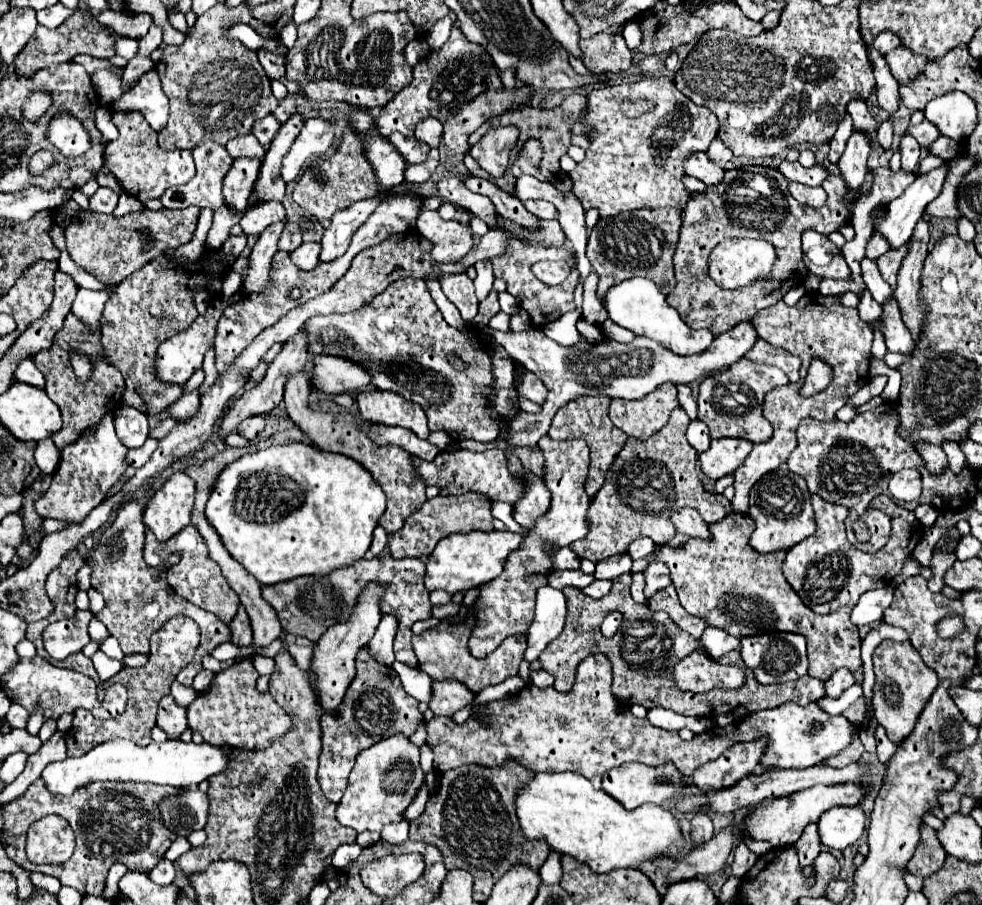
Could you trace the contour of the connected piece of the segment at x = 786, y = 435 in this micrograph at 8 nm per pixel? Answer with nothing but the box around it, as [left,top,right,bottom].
[732,292,874,512]

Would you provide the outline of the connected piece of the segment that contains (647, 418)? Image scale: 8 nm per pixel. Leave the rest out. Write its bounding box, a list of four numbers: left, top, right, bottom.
[608,386,678,440]

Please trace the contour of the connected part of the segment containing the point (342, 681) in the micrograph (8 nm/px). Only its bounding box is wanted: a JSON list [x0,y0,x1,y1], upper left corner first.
[310,584,384,712]

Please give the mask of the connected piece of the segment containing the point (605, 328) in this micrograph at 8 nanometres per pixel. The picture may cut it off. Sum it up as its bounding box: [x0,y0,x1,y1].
[602,322,636,342]

